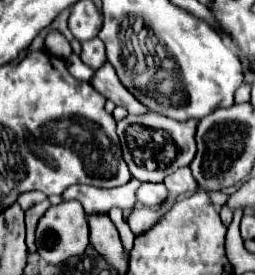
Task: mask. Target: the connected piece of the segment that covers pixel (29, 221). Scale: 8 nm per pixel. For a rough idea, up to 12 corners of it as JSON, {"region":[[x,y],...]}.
{"region":[[42,201],[26,209],[26,245],[36,251],[34,231],[38,219],[50,207],[50,201]]}

